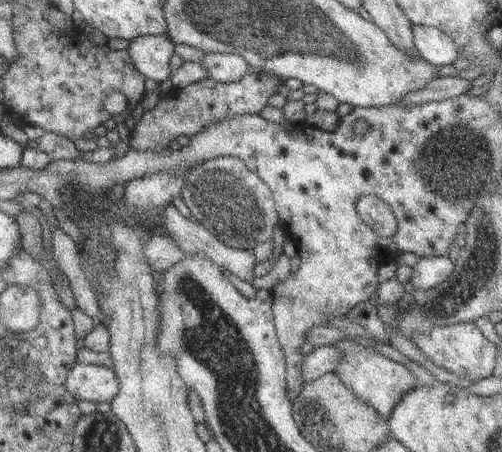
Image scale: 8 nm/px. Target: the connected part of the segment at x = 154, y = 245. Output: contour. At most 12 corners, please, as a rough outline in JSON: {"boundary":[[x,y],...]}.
{"boundary":[[154,236],[143,253],[155,273],[186,255],[168,236]]}

